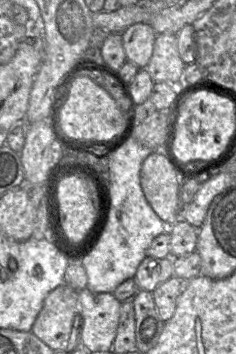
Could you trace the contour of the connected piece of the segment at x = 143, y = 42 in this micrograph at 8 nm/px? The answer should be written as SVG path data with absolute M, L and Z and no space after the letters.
M136 23L127 28L122 33L127 61L145 69L151 60L156 36L150 23Z

